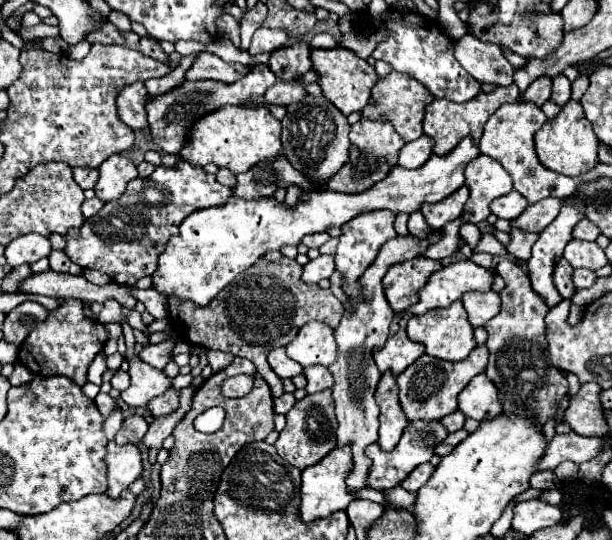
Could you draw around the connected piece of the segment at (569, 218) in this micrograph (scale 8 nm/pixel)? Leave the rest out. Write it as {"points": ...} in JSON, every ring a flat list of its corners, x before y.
{"points":[[581,194,581,198,575,198,575,202,569,202,569,204,565,204,565,206,561,208,561,212,559,212,559,216,555,218,555,222,551,222,551,224,539,234,539,240,533,244,533,254,531,254,531,258,527,260,531,288,533,288,535,294,541,296,541,300,543,300,549,308,557,306,557,304,563,300,561,294,557,292,555,284,553,284,553,268,555,268,555,264,563,258,563,248,565,248,567,242,573,238,573,236,571,236,571,234,573,234,573,228,577,226,579,220,585,218,585,204,583,204,583,200,585,200,585,196]]}

